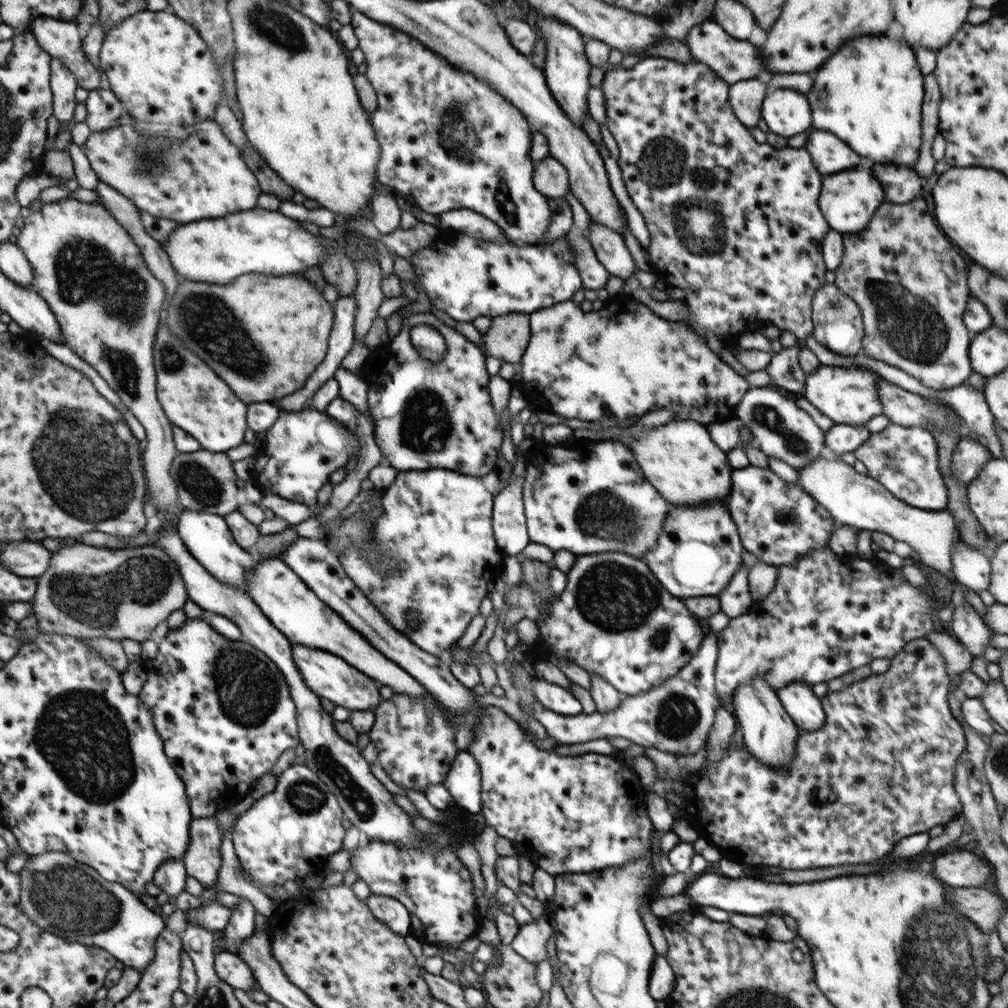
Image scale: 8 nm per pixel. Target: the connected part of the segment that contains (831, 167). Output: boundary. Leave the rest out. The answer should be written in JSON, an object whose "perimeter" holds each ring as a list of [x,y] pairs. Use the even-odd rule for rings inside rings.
{"perimeter":[[[820,129],[810,131],[804,147],[810,153],[813,165],[823,176],[848,170],[860,164],[861,156],[828,131]]]}

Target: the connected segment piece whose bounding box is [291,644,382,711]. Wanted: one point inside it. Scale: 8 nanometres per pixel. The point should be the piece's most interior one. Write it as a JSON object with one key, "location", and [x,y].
{"location":[326,674]}

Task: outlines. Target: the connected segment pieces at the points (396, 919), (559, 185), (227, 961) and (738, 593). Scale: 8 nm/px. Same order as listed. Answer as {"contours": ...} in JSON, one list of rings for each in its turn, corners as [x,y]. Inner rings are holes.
{"contours":[[[[370,894],[366,900],[370,913],[390,928],[390,931],[406,937],[410,932],[411,919],[408,910],[396,899]]],[[[550,156],[534,163],[533,183],[546,198],[564,198],[569,192],[566,167]]],[[[224,951],[217,954],[214,964],[217,975],[233,988],[240,988],[247,993],[251,993],[255,988],[256,978],[250,967],[239,956]]],[[[742,565],[726,588],[717,596],[721,611],[731,619],[745,615],[754,603],[748,584],[750,567]]]]}

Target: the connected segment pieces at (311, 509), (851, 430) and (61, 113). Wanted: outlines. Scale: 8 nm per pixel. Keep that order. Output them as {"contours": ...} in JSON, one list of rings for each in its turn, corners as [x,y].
{"contours":[[[[264,492],[264,496],[259,500],[259,505],[264,508],[270,508],[275,516],[283,518],[290,525],[300,524],[307,518],[314,516],[318,517],[323,511],[319,505],[313,504],[312,506],[306,506],[295,502],[295,500],[286,500],[278,495],[267,494]]],[[[835,424],[824,436],[824,446],[830,448],[837,456],[851,452],[868,441],[872,436],[864,426],[848,426],[848,424]]],[[[53,58],[54,116],[60,125],[68,124],[76,108],[77,77],[62,60]]]]}

